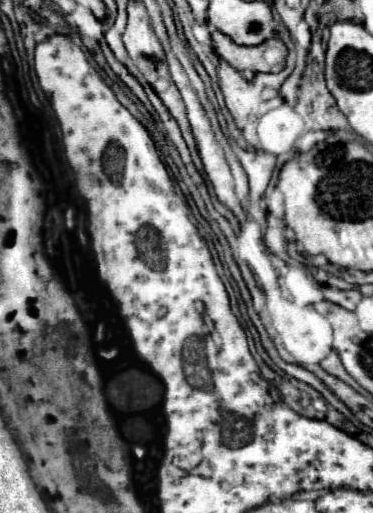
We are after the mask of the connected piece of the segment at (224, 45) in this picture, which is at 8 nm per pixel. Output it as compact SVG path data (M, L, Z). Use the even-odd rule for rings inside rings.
M213 31L211 39L213 39L213 47L215 47L217 55L223 61L227 61L231 67L235 67L237 71L277 73L285 67L287 47L277 37L267 39L265 43L255 45L255 47L237 45L221 31Z

